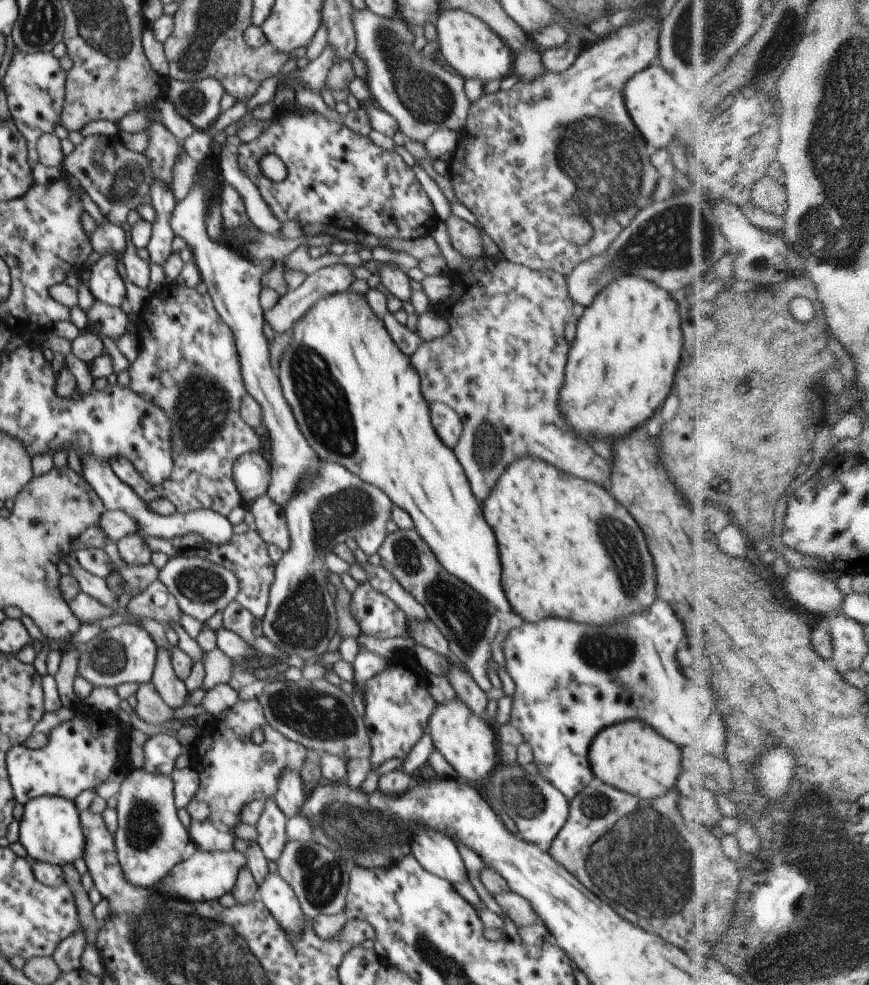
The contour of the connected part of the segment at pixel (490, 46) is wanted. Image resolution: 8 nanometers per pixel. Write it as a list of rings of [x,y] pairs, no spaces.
[[[459,8],[444,9],[438,15],[436,28],[439,50],[446,62],[464,80],[473,78],[486,82],[502,80],[512,72],[513,59],[510,47],[483,20]]]

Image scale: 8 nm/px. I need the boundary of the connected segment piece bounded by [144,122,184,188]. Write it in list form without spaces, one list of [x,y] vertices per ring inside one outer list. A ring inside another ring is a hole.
[[[152,122],[145,130],[149,137],[148,149],[144,152],[149,158],[154,180],[161,180],[171,188],[172,168],[178,160],[182,144],[163,124]]]

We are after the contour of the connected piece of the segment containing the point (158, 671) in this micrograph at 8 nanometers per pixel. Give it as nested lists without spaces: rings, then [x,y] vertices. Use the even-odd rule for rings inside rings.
[[[160,647],[157,649],[157,661],[151,682],[163,698],[164,702],[174,710],[186,704],[185,698],[189,693],[185,682],[178,678],[172,666],[171,652]]]

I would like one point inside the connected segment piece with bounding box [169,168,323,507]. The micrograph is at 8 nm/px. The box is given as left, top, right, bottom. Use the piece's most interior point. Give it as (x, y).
(233, 279)

